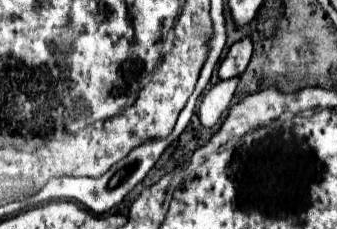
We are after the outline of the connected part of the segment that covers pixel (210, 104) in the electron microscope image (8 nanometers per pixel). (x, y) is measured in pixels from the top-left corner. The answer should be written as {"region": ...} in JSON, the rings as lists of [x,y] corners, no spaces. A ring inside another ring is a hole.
{"region":[[[232,77],[228,81],[218,81],[204,95],[202,105],[200,105],[200,121],[204,127],[212,127],[220,119],[220,115],[228,109],[238,83],[240,83],[240,77]]]}

